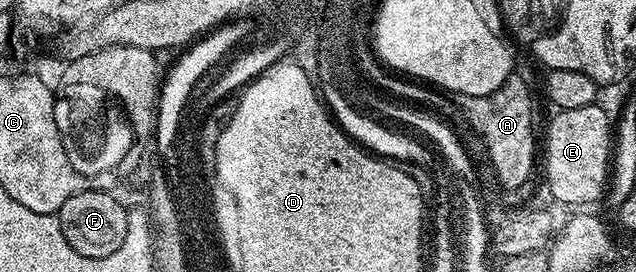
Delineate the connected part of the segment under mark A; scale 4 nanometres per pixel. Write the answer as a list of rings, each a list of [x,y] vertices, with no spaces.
[[[519,73],[509,75],[508,80],[494,93],[489,95],[456,95],[455,106],[465,111],[471,130],[479,135],[490,153],[490,161],[496,170],[501,188],[520,187],[532,175],[532,162],[538,159],[538,139],[532,136],[532,95],[528,92],[528,83]]]

